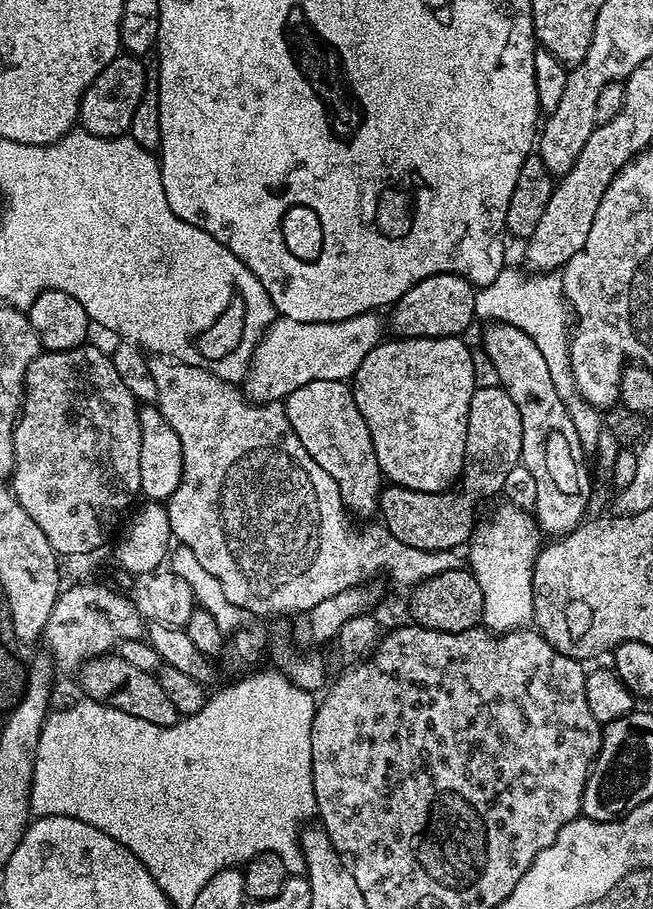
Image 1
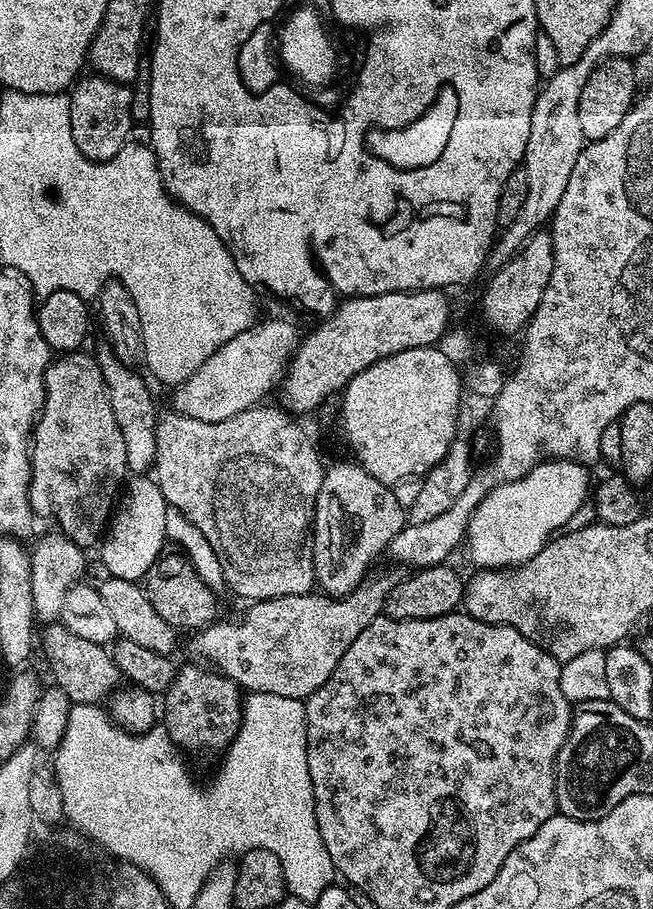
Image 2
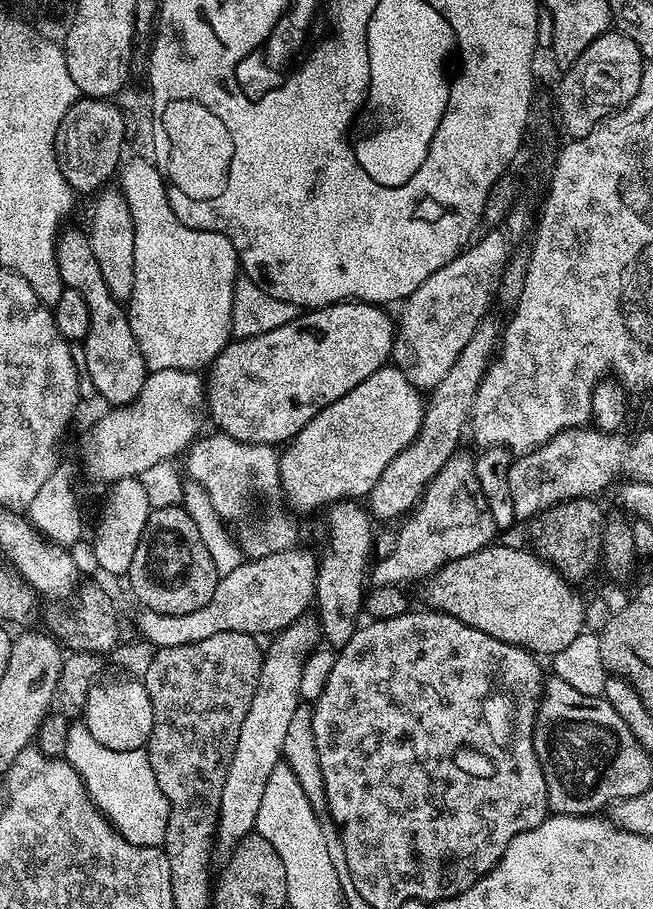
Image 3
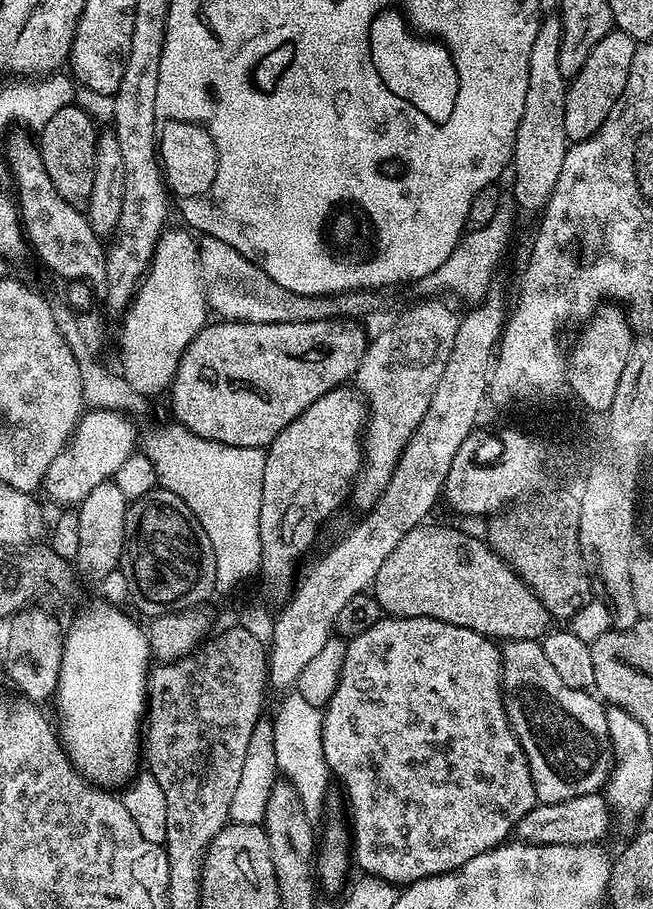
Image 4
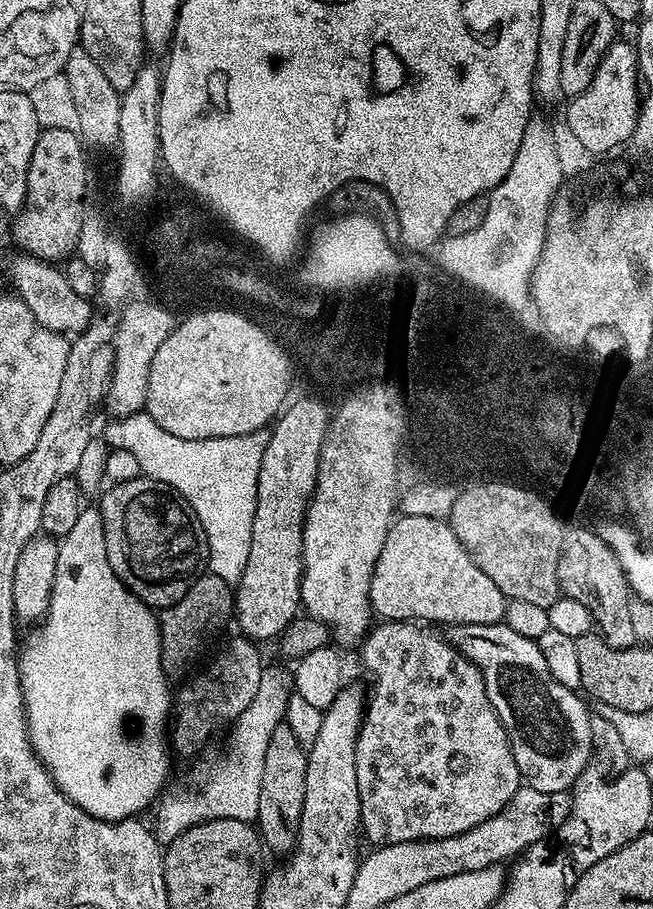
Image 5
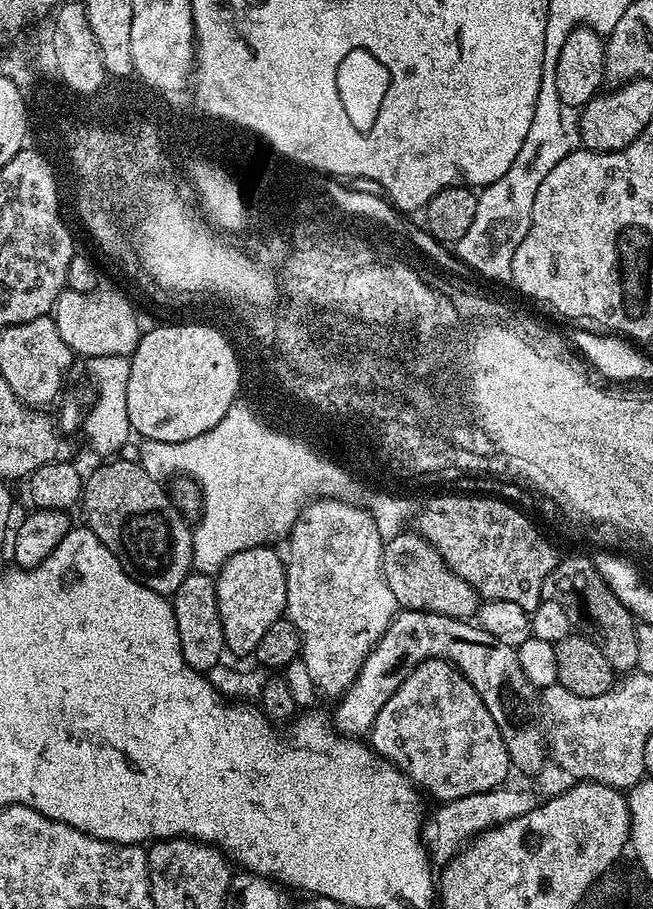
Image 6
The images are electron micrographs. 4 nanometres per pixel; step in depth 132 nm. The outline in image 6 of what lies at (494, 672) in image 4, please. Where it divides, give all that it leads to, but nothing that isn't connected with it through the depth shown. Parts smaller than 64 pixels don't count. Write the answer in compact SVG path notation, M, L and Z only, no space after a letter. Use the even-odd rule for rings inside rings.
M445 660L422 662L390 694L372 723L370 747L383 760L402 769L421 793L432 795L436 802L501 787L510 773L506 742L490 718L486 702Z

